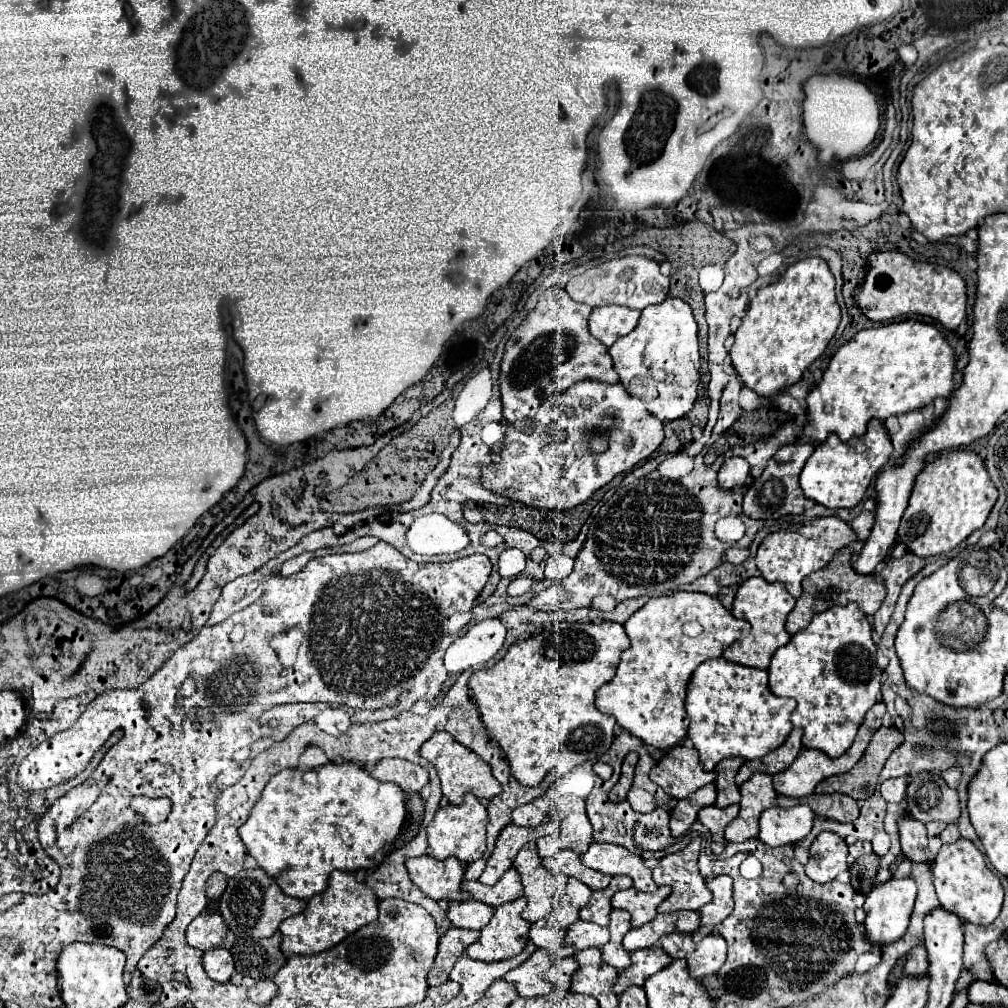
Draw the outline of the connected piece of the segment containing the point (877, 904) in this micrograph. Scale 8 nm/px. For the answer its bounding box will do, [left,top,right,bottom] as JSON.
[865,877,917,945]

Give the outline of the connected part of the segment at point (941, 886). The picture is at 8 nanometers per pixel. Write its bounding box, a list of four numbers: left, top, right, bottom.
[933,839,1003,925]

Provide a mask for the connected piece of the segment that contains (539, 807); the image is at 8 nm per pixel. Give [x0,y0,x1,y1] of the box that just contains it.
[513,795,551,827]

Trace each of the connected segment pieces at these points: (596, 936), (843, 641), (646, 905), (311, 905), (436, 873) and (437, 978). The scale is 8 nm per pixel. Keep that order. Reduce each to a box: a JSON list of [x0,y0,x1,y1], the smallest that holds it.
[[553,921,609,959],[769,603,883,757],[611,887,671,927],[279,871,379,957],[405,855,471,901],[429,927,481,985]]

